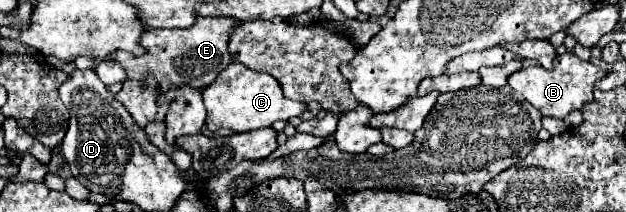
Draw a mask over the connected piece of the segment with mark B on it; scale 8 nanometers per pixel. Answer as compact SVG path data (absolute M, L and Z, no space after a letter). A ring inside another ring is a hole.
M565 53L555 59L555 67L551 71L545 71L543 67L525 67L511 73L509 85L543 115L563 119L573 109L581 109L585 103L593 99L593 85L601 77L605 77L605 71L601 67L595 67L591 61L583 61L573 53Z

